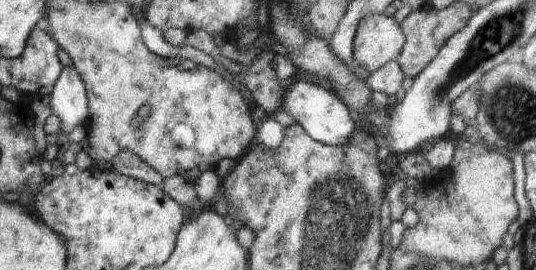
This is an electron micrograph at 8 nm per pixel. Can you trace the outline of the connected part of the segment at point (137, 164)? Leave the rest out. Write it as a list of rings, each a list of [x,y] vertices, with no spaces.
[[[133,151],[119,152],[110,160],[110,166],[119,174],[151,183],[156,187],[161,188],[164,184],[164,178]]]

